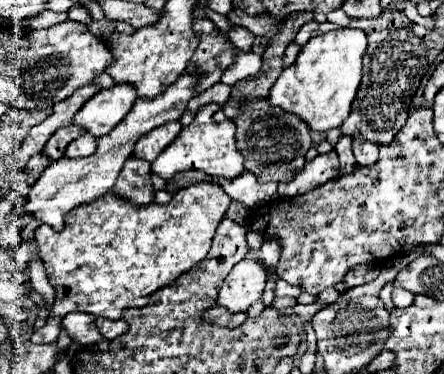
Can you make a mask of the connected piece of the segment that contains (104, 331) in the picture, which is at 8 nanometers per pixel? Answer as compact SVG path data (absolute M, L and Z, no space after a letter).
M96 318L96 326L100 330L100 334L106 340L114 340L116 336L124 334L128 330L128 324L124 320L108 320L108 318Z

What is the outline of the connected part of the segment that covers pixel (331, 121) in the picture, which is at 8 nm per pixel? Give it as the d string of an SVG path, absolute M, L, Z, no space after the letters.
M348 26L310 38L302 46L296 62L284 68L276 84L270 88L270 104L298 114L312 130L318 132L340 126L352 110L352 102L362 80L362 58L366 48L366 34Z

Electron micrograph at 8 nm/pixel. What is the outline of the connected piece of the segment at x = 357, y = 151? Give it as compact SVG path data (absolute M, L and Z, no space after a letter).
M356 134L352 138L352 152L354 152L358 164L362 164L362 166L370 166L370 164L374 164L378 160L378 146L368 142L360 134Z

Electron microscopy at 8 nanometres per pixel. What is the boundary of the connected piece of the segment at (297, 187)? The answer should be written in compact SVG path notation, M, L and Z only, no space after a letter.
M331 150L306 162L304 170L300 174L296 174L296 178L292 182L278 184L278 194L290 196L290 198L306 194L306 192L314 190L316 186L336 178L336 174L338 174L338 155L336 151Z

